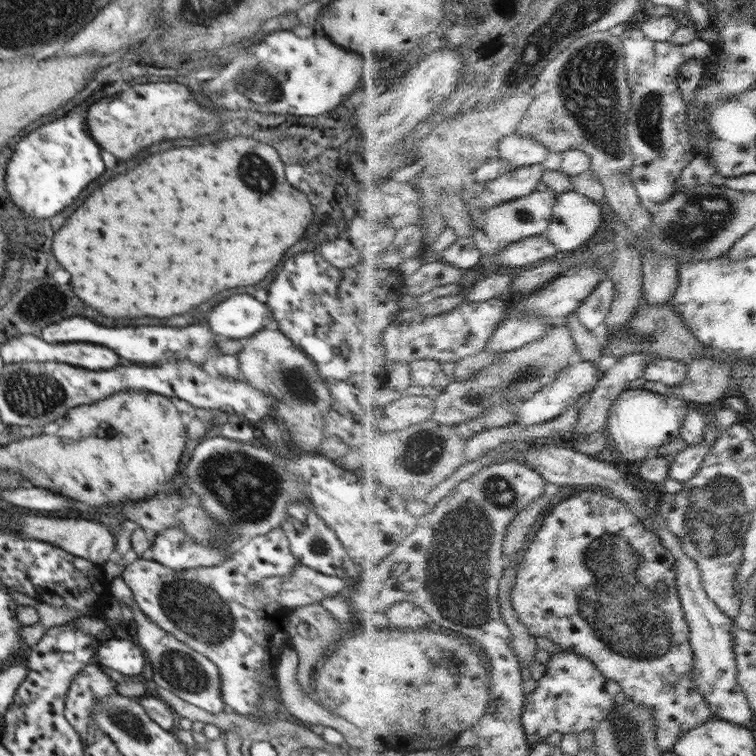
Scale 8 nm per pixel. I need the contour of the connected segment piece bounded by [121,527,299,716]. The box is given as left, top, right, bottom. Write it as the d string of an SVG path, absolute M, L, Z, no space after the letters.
M281 527L265 535L251 538L240 545L235 552L216 566L201 566L188 570L172 570L151 559L138 558L123 568L124 583L130 588L138 608L147 614L166 633L173 634L191 649L209 658L219 670L222 700L227 708L242 715L254 716L259 711L261 694L269 689L269 678L265 676L268 667L276 668L282 651L290 643L287 629L288 608L281 609L280 603L264 601L256 584L272 576L292 574L299 560L292 554L286 533Z

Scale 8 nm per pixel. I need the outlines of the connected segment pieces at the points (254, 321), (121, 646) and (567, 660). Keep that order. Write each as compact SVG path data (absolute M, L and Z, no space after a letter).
M236 294L208 314L208 326L223 339L244 340L274 322L271 308L248 294Z
M125 639L108 640L98 648L98 660L102 666L120 674L141 675L144 670L144 652L136 641Z
M557 649L552 652L547 667L539 687L527 695L524 705L523 721L532 745L547 741L555 733L577 736L586 730L594 730L618 706L619 682L609 679L591 658Z

